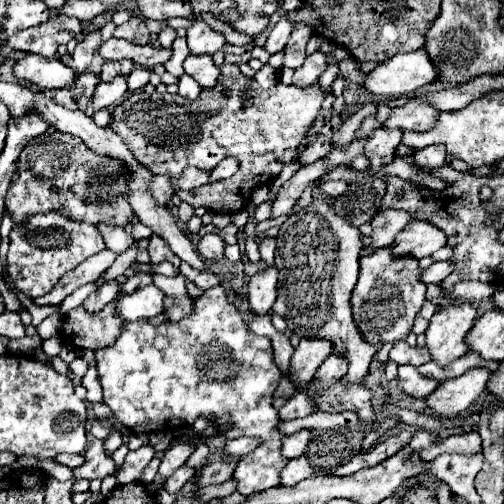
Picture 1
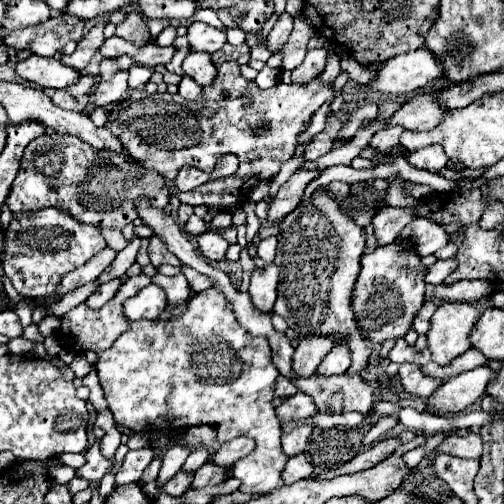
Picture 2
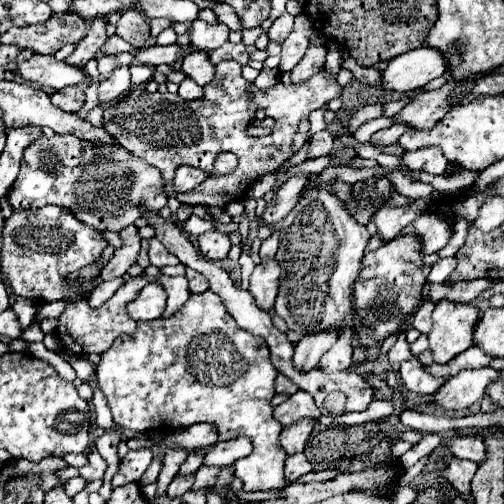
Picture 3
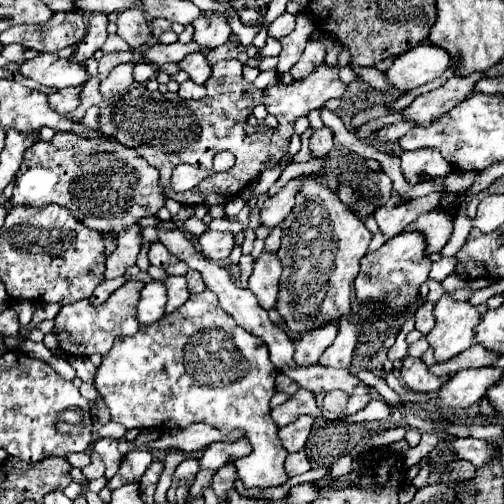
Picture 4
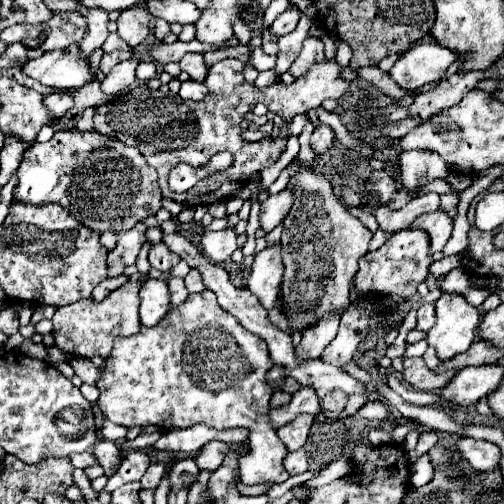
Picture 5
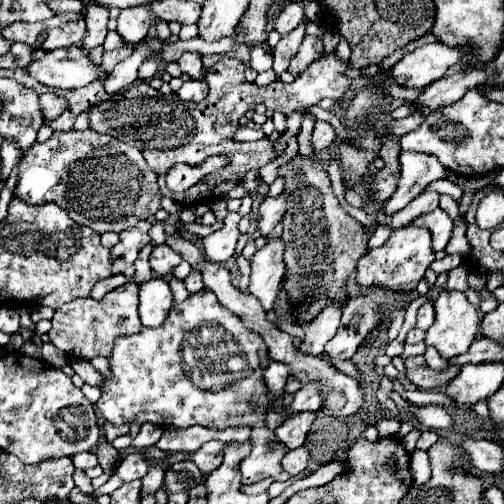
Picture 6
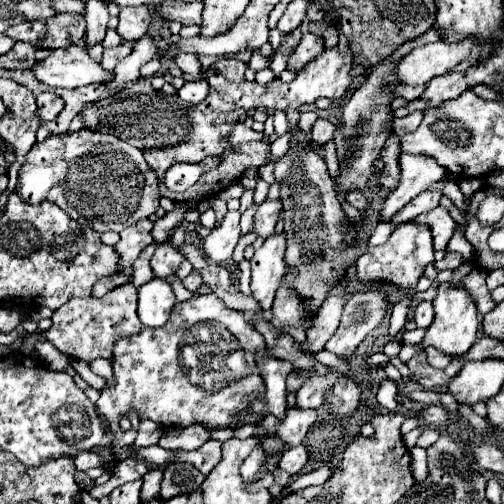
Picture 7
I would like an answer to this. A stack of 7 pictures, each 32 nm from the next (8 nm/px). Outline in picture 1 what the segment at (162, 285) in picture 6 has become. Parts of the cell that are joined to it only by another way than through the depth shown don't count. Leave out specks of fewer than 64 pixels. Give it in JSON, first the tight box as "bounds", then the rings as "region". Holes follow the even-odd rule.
{"bounds":[118,284,166,320],"region":[[[148,284],[144,288],[138,288],[134,294],[122,296],[118,302],[118,312],[124,320],[140,320],[140,318],[154,318],[162,314],[164,310],[164,298],[166,294],[154,286]]]}

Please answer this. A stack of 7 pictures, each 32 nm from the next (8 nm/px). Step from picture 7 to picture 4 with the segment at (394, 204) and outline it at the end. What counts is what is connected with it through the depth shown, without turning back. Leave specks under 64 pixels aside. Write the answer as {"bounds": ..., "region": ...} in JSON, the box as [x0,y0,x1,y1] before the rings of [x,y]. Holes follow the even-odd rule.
{"bounds":[400,150,450,184],"region":[[[436,150],[402,152],[400,160],[402,160],[402,174],[410,184],[444,178],[450,174],[450,164]]]}

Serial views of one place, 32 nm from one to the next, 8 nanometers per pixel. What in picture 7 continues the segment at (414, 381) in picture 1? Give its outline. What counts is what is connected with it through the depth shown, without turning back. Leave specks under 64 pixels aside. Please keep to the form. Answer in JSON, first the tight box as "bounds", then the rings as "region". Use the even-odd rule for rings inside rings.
{"bounds":[406,352,460,388],"region":[[[418,352],[416,356],[412,356],[406,364],[410,368],[410,374],[414,374],[416,382],[420,382],[422,386],[426,388],[434,388],[434,386],[442,386],[442,384],[448,384],[452,376],[456,376],[456,372],[460,368],[452,368],[452,364],[444,370],[438,370],[438,368],[432,368],[428,364],[428,358],[426,358],[426,352]]]}

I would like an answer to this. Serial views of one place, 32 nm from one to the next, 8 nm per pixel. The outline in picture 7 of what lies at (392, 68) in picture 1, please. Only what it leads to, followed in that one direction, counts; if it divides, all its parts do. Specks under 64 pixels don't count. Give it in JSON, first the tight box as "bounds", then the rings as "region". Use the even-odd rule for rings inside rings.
{"bounds":[396,36,476,84],"region":[[[466,36],[458,42],[440,40],[434,44],[418,46],[400,60],[396,74],[400,76],[402,84],[428,84],[430,78],[446,74],[464,62],[470,56],[474,44],[476,36]]]}

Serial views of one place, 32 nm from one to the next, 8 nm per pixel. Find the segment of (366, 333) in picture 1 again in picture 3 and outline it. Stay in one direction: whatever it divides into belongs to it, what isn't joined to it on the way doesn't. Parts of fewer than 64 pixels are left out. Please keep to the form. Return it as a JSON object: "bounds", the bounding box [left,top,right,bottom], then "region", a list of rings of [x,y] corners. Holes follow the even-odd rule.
{"bounds":[354,234,430,340],"region":[[[416,234],[396,236],[394,240],[382,244],[378,250],[364,254],[362,270],[354,284],[354,304],[358,310],[360,324],[372,328],[374,340],[384,340],[390,334],[398,334],[406,318],[420,306],[422,302],[422,286],[426,284],[426,276],[430,266],[424,264],[422,242]]]}

